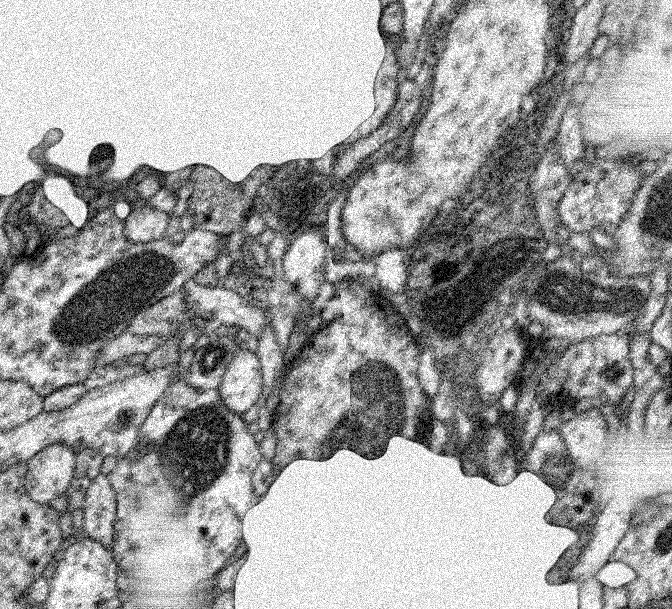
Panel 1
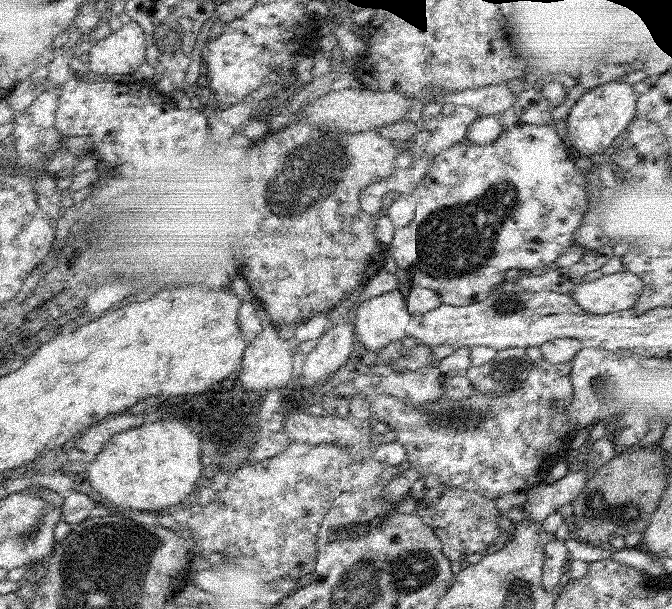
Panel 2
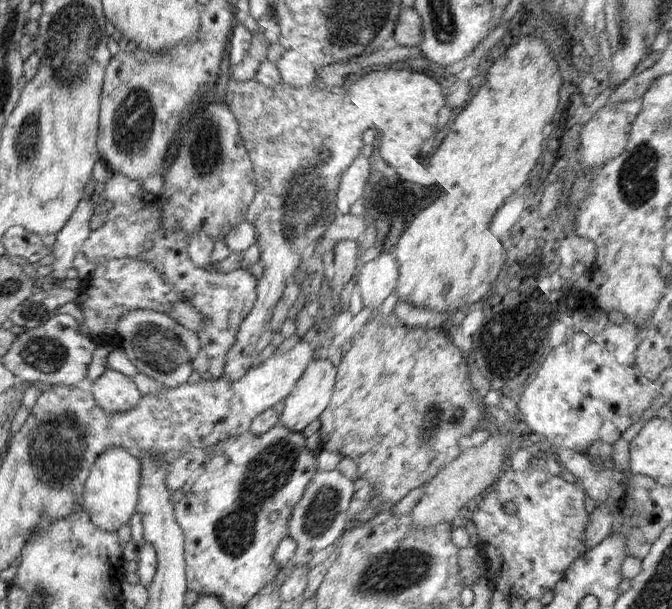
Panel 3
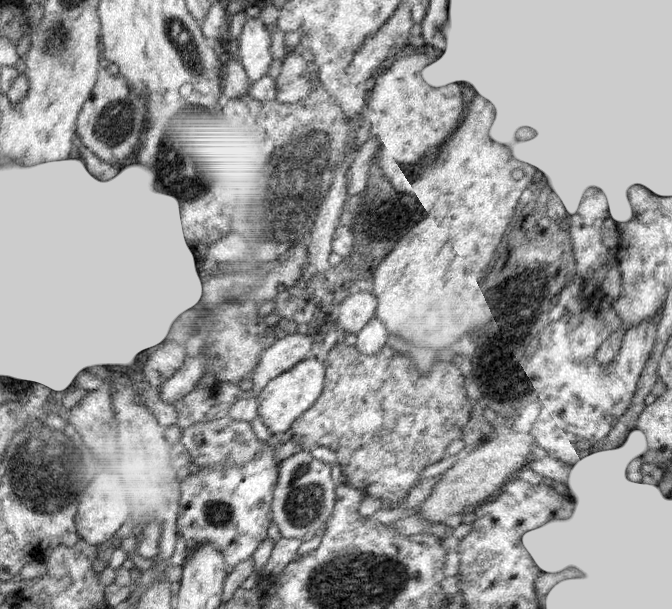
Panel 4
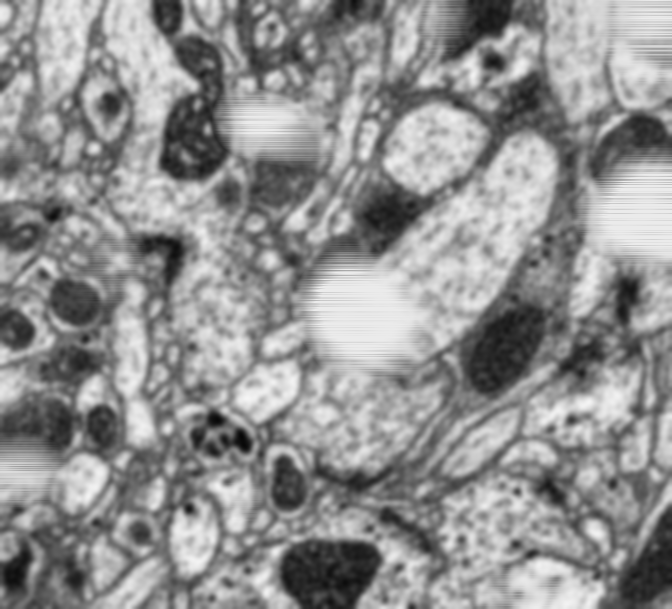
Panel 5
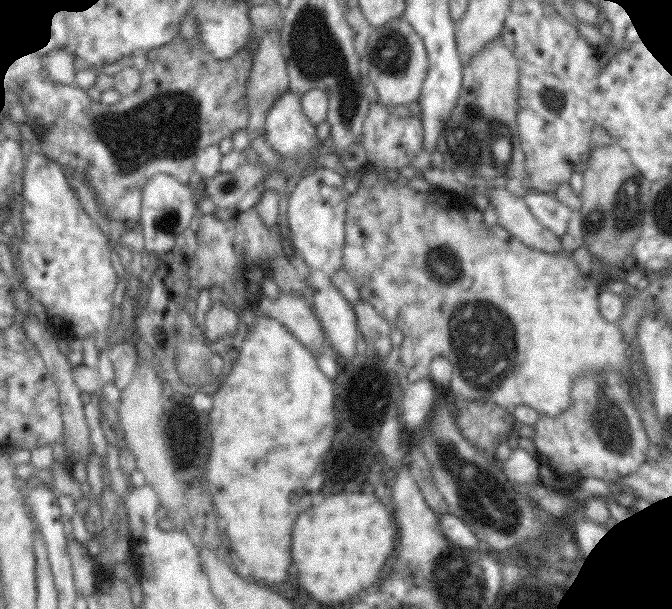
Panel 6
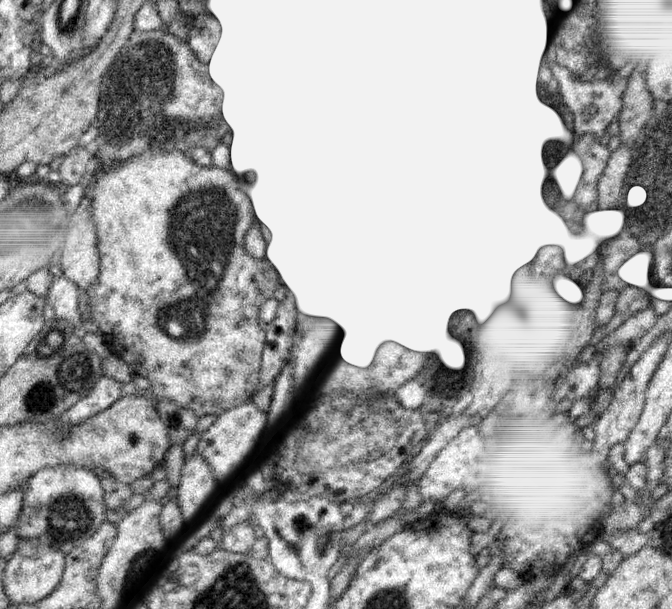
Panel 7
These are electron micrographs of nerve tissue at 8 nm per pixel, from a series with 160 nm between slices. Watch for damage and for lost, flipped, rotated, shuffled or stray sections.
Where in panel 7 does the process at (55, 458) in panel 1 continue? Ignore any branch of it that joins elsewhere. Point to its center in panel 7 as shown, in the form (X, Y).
(33, 574)

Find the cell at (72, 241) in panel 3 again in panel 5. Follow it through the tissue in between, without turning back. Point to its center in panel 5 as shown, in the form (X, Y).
(74, 143)

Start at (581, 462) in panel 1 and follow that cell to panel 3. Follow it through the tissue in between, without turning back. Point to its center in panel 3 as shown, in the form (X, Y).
(658, 454)

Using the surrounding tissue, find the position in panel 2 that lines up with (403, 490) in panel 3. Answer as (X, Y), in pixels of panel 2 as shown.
(357, 145)

